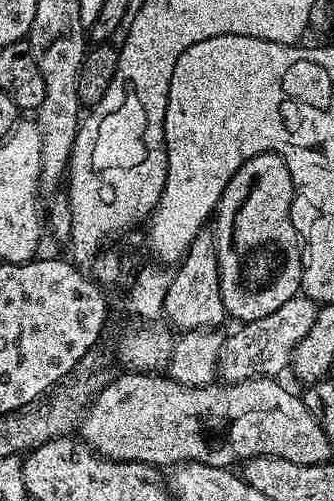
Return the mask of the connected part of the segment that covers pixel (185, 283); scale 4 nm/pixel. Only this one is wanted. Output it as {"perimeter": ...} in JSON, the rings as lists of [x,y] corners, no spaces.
{"perimeter":[[[204,229],[197,233],[187,254],[174,271],[167,284],[167,296],[163,302],[166,322],[180,332],[218,328],[218,323],[225,319],[225,312],[219,284],[219,259],[215,256],[215,241],[210,230]]]}

